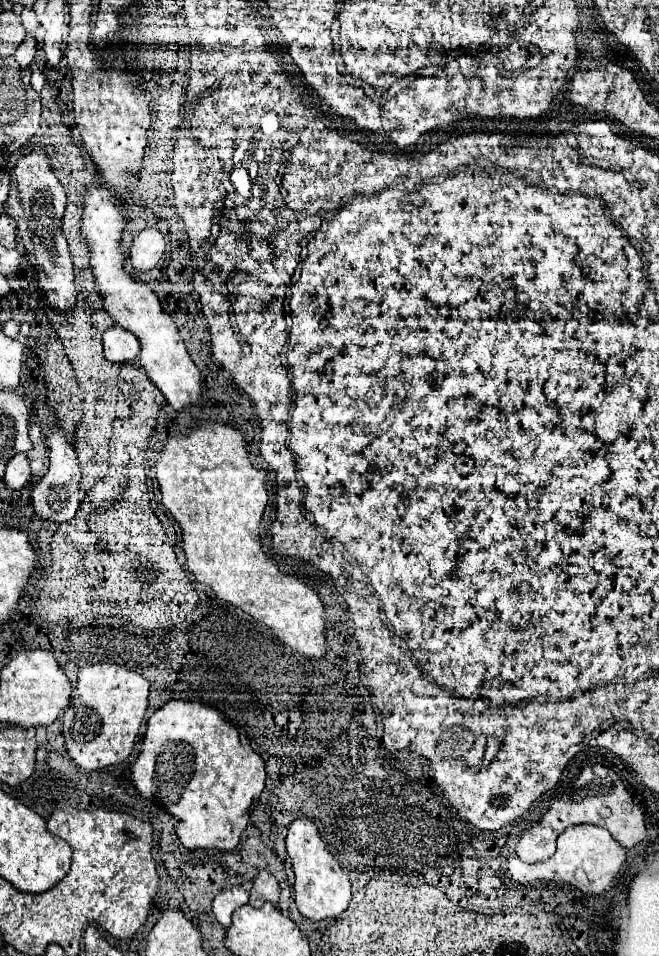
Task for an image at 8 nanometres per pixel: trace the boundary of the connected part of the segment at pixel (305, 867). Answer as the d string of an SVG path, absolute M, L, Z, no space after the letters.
M307 818L293 820L285 844L295 872L293 888L295 888L295 904L299 912L309 920L335 918L341 912L345 912L351 902L351 882L347 874L341 870L335 856L325 848L315 824Z

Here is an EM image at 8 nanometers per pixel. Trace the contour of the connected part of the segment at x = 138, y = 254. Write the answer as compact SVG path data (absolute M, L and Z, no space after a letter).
M155 228L141 230L135 236L133 246L129 248L129 256L131 256L131 264L133 264L135 272L147 272L147 270L155 268L157 260L163 256L163 252L165 252L165 240L163 240L161 232Z

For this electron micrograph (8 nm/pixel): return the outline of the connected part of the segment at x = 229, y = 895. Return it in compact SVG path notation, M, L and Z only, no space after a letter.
M237 886L237 888L231 888L231 890L223 890L221 894L215 896L213 900L213 914L217 918L217 922L223 926L223 928L229 928L231 926L231 914L247 904L249 900L249 892L243 888L243 886Z

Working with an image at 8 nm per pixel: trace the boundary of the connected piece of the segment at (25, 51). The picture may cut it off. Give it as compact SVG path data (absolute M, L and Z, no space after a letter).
M25 36L25 40L21 42L21 46L17 48L17 52L13 54L15 56L15 60L19 62L19 66L23 66L23 68L27 68L31 62L33 62L33 58L35 58L35 52L37 52L37 42L31 38L31 36Z

